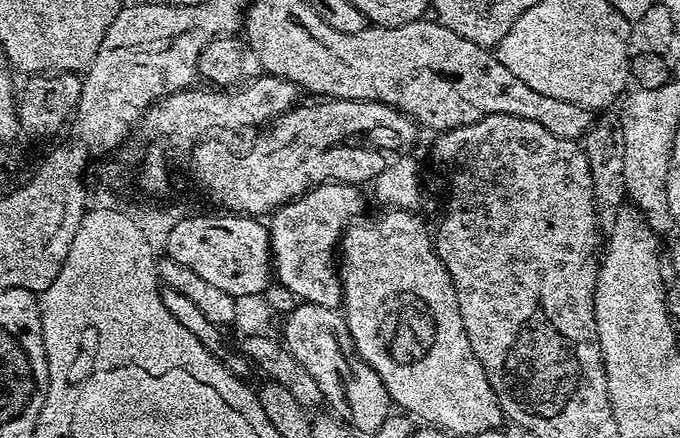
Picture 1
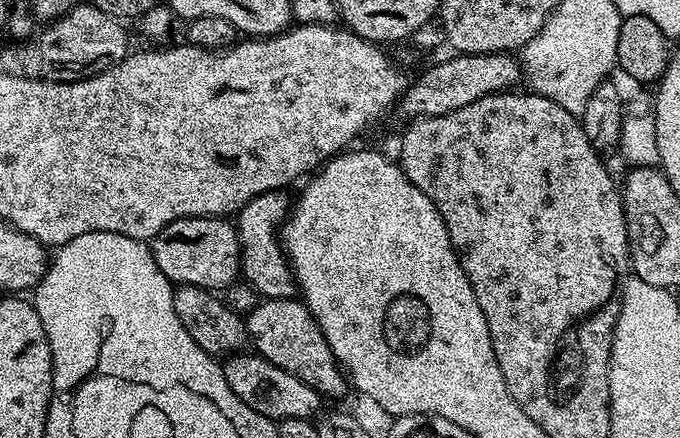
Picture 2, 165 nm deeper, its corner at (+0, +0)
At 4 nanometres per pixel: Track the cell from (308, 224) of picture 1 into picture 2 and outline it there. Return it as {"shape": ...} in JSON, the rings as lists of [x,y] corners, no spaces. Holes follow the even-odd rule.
{"shape":[[[284,190],[258,194],[240,208],[234,220],[236,233],[240,235],[240,271],[243,279],[261,297],[269,300],[291,300],[298,292],[296,276],[292,273],[288,254],[278,235],[290,215],[288,194]]]}

